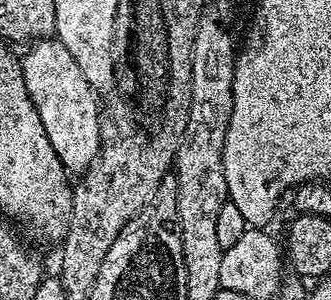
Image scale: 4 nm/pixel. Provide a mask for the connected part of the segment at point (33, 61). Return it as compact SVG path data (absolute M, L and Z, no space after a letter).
M41 40L27 47L28 55L23 55L20 67L26 80L26 92L30 92L30 100L42 120L42 128L46 128L46 136L50 136L50 145L58 152L58 160L62 160L64 169L69 175L80 176L91 167L100 153L100 124L102 115L96 107L97 95L92 85L82 76L82 68L74 64L74 56L66 52L59 40Z

